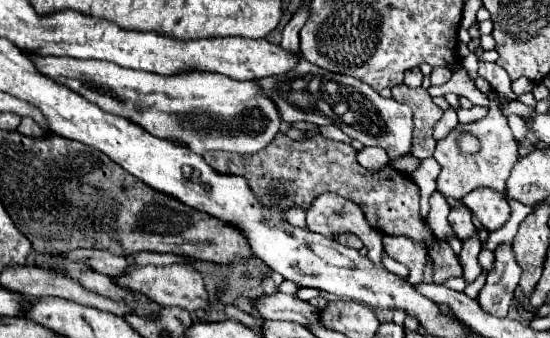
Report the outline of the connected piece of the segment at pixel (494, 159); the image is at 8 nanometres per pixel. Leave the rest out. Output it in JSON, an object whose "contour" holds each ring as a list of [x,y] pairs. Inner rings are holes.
{"contour":[[[493,89],[489,91],[489,113],[483,119],[473,121],[473,123],[465,123],[465,125],[459,123],[455,129],[451,129],[451,133],[445,139],[437,141],[437,149],[435,149],[433,157],[441,165],[441,173],[437,177],[437,191],[439,193],[449,195],[453,199],[463,199],[463,195],[467,195],[475,187],[489,187],[489,189],[495,189],[497,193],[507,197],[507,179],[511,175],[513,165],[519,159],[519,153],[517,153],[517,141],[515,141],[515,137],[507,125],[507,119],[503,115],[503,105],[501,105],[499,93]],[[461,131],[469,131],[479,137],[483,147],[477,155],[473,155],[473,157],[459,155],[457,137]]]}

